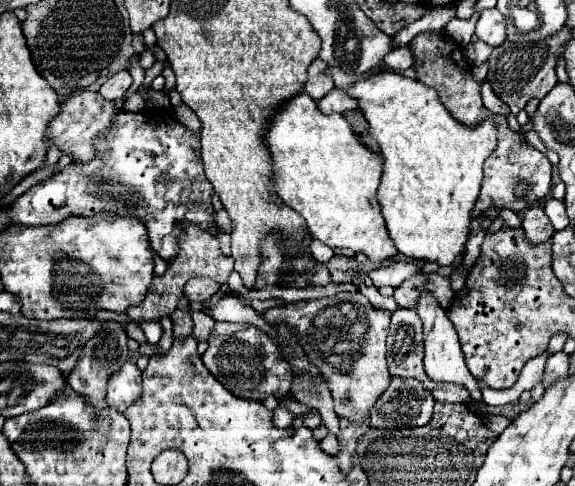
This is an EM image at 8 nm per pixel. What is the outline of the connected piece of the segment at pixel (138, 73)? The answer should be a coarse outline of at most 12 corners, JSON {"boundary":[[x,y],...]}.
{"boundary":[[139,61],[133,63],[129,73],[133,83],[128,91],[136,93],[141,86],[145,70],[142,69]]}

